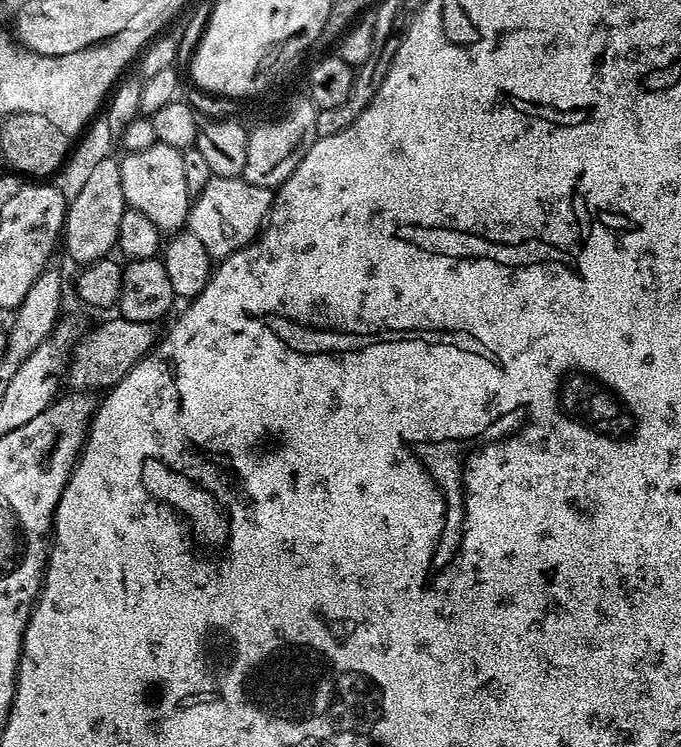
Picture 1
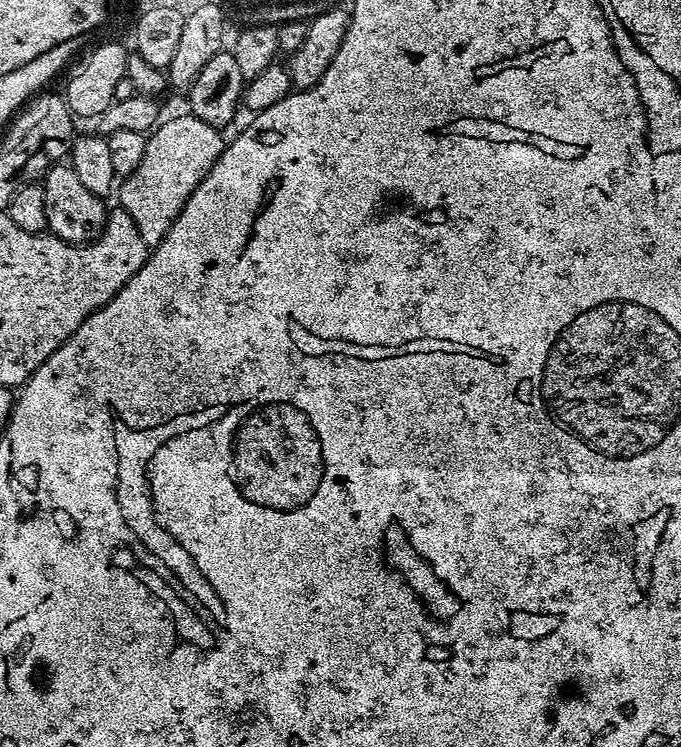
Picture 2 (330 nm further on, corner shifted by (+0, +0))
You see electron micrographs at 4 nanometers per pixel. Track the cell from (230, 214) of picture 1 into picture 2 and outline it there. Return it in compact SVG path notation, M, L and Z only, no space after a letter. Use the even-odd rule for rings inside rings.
M185 114L166 120L157 123L148 136L142 162L138 162L130 175L123 177L118 188L119 207L124 208L130 218L134 218L134 226L138 226L142 242L150 246L162 242L162 238L178 218L182 206L186 206L190 194L194 194L202 178L206 178L226 147L225 137L220 137L223 136L221 129L202 122L202 118Z

